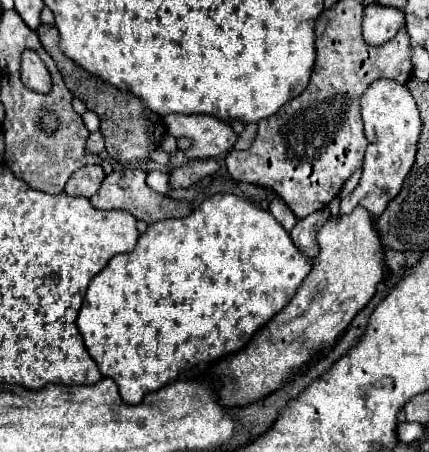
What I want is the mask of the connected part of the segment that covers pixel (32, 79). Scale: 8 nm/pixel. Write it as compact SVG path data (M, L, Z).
M36 51L22 53L20 73L22 73L22 83L26 87L32 87L34 91L48 91L48 87L52 87L48 69L42 65L42 59L36 55Z

